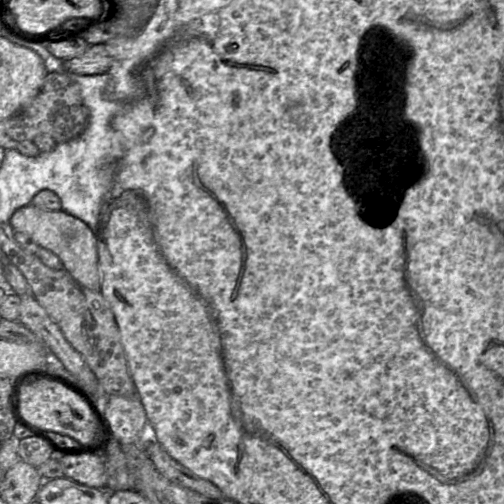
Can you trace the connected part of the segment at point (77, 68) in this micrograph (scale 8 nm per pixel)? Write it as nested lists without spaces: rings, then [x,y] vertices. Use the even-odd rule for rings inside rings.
[[[104,44],[91,45],[79,57],[64,61],[64,70],[77,75],[97,75],[106,73],[113,64],[113,58]]]

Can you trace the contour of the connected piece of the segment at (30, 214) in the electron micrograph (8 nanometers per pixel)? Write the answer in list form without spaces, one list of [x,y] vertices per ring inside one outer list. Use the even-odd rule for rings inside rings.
[[[28,204],[13,213],[9,224],[14,231],[30,236],[37,246],[46,248],[56,254],[61,260],[63,268],[79,284],[93,291],[101,290],[96,235],[82,220],[63,210],[48,211]]]

